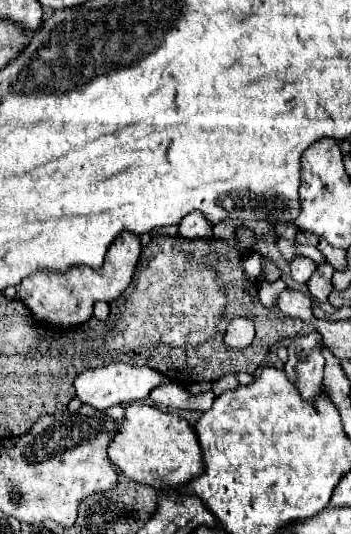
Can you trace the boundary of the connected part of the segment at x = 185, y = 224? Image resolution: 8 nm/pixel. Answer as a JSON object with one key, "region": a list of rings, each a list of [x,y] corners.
{"region":[[[193,212],[189,216],[185,216],[179,224],[179,232],[177,232],[181,238],[187,238],[187,240],[195,240],[195,238],[209,238],[211,236],[211,224],[199,214],[199,212]]]}

